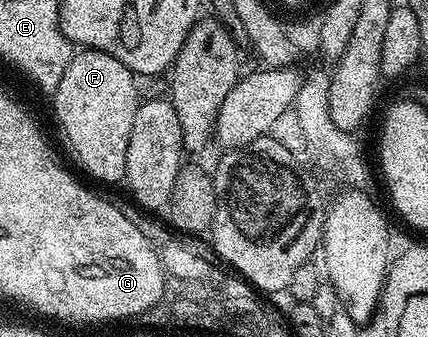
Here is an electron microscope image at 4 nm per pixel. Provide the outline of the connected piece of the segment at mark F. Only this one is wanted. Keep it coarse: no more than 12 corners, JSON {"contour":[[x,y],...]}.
{"contour":[[81,49],[51,93],[81,167],[121,183],[133,71]]}

